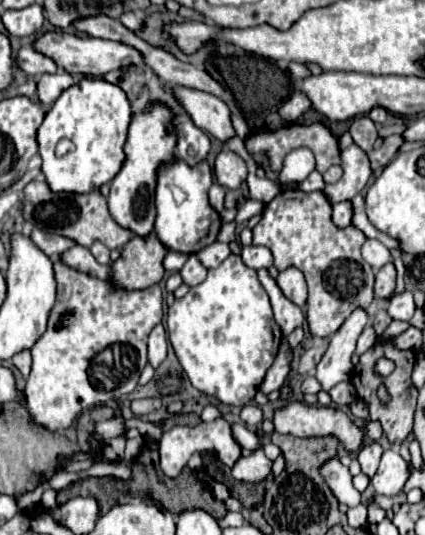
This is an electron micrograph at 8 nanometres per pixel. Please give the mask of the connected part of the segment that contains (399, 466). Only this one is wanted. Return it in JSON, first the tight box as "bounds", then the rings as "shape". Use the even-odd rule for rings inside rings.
{"bounds":[371,449,409,495],"shape":[[[387,449],[381,457],[381,465],[371,479],[371,485],[375,487],[375,493],[379,495],[399,495],[405,481],[409,479],[409,463],[393,449]]]}

